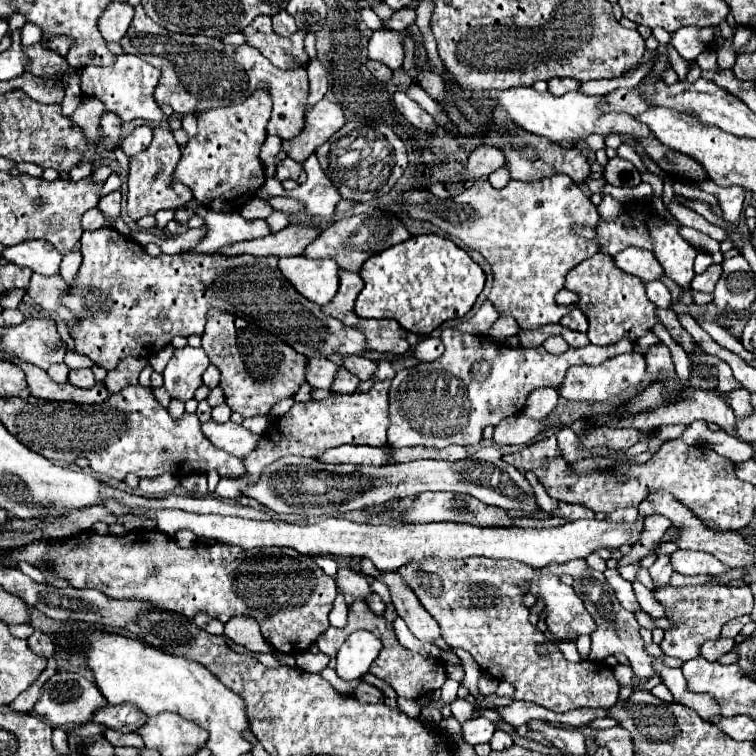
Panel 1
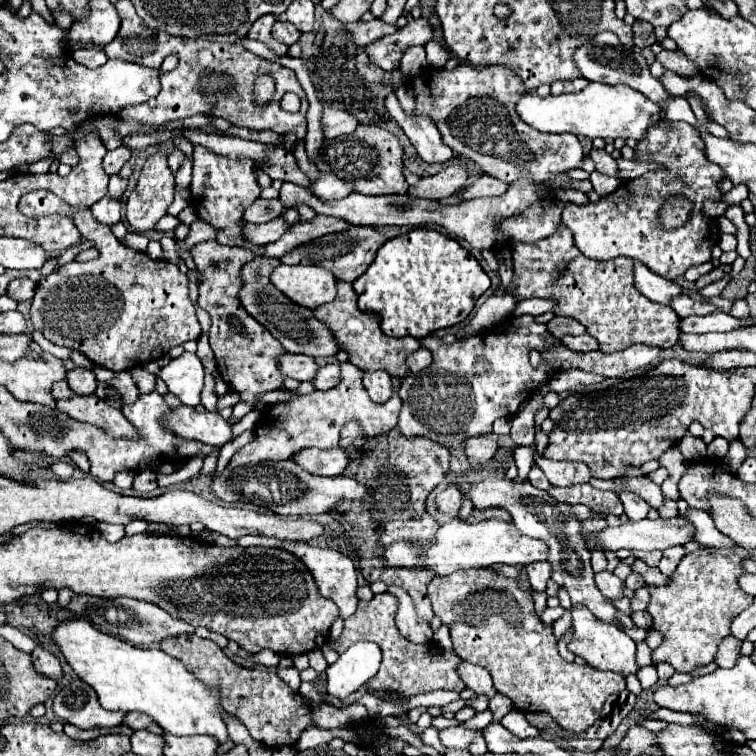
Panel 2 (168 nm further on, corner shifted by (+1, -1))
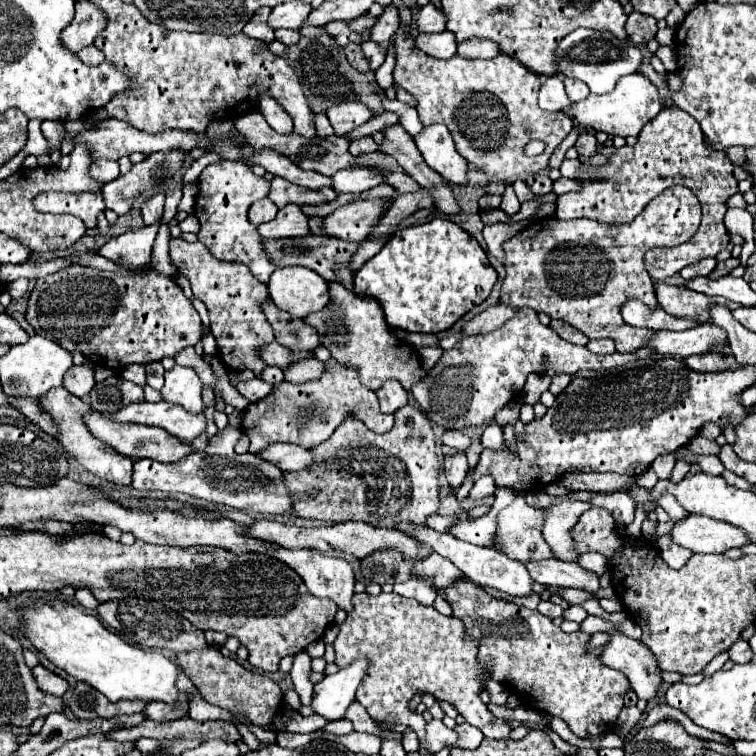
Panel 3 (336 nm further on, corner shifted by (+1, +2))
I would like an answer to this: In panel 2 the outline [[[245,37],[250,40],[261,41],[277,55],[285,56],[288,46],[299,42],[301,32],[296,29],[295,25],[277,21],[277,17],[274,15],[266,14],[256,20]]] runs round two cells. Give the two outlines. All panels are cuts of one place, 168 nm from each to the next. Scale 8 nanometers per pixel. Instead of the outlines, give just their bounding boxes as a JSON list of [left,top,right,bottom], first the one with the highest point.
[[247,14,288,55],[272,20,301,46]]

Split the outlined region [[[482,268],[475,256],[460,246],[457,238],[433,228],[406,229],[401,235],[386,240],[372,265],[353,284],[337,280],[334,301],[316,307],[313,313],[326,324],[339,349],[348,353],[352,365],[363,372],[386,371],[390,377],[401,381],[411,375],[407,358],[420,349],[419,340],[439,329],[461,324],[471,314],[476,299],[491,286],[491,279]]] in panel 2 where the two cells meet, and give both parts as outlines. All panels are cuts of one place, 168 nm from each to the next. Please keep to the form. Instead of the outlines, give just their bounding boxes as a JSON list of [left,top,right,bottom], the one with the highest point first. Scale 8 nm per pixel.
[[353,228,491,340],[313,280,421,381]]

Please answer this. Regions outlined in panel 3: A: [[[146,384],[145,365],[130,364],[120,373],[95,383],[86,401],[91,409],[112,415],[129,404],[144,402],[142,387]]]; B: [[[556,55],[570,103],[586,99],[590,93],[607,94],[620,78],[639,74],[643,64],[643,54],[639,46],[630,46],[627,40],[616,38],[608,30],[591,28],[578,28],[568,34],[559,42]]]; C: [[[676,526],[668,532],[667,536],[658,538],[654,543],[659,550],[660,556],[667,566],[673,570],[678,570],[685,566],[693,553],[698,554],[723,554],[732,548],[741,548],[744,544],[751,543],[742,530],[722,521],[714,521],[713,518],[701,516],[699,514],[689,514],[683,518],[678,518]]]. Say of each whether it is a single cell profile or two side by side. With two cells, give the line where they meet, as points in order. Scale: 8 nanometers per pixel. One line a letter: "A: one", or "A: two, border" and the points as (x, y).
A: two, border (120, 373), (124, 378), (137, 383), (141, 387)
B: two, border (562, 76), (574, 77), (583, 81), (590, 92)
C: two, border (667, 536), (671, 541), (693, 552)

